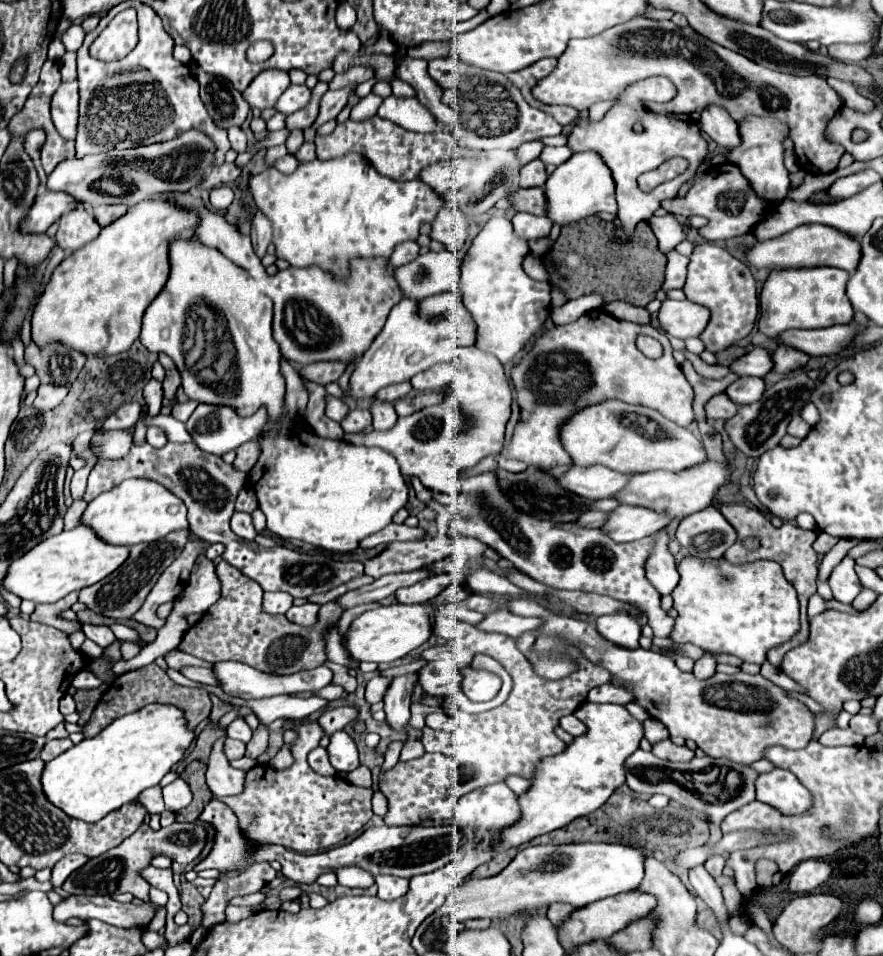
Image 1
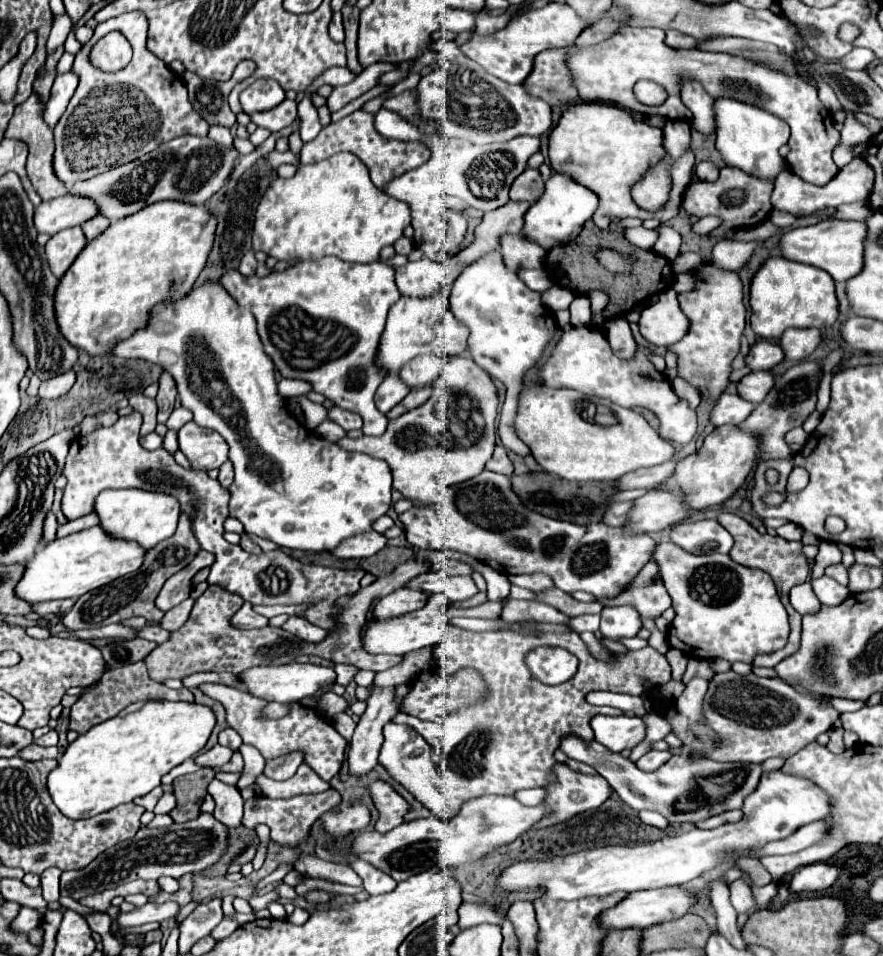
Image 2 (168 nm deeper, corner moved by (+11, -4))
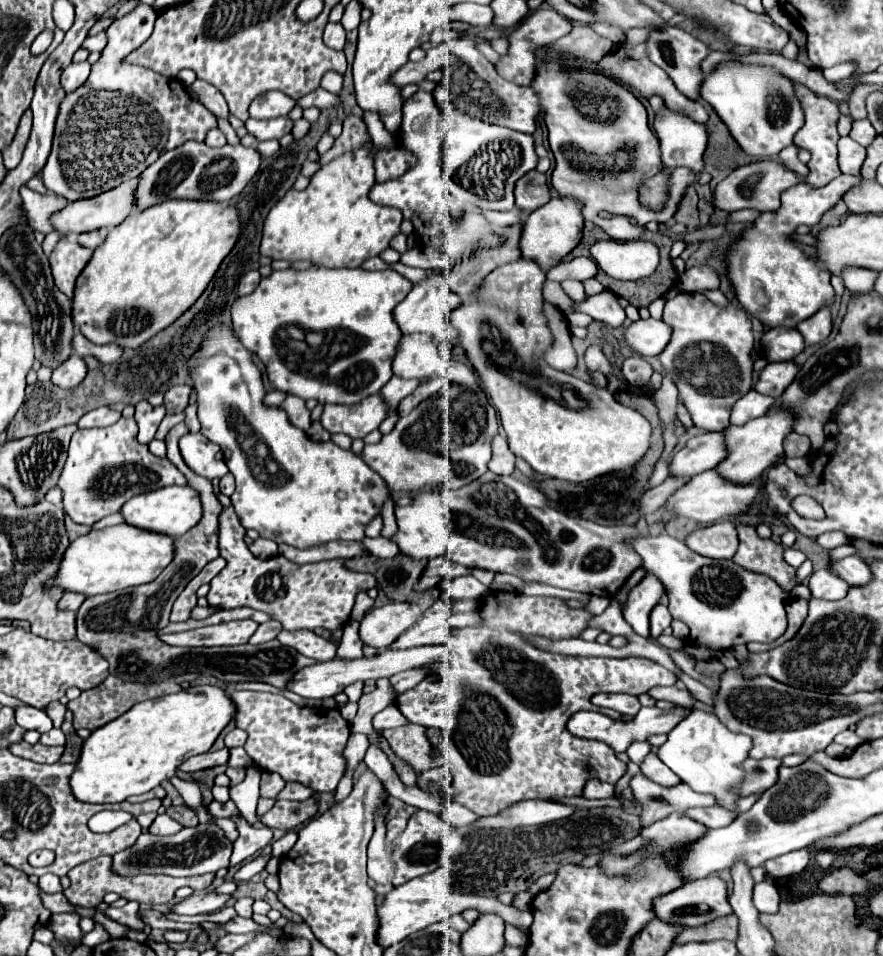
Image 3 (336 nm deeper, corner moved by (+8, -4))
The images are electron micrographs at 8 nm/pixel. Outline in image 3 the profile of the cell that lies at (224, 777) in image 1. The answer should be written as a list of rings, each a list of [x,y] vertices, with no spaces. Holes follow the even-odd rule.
[[[232,818],[232,820],[236,822],[240,836],[234,842],[230,868],[240,864],[240,862],[246,862],[254,854],[258,854],[266,844],[272,842],[272,830],[270,828],[254,828],[248,822],[244,822],[242,818]]]

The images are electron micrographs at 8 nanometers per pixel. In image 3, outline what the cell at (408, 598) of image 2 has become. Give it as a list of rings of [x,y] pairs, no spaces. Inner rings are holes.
[[[392,602],[374,608],[362,618],[358,636],[364,646],[376,650],[386,648],[418,620],[420,612],[422,612],[420,606],[406,604],[406,602]]]

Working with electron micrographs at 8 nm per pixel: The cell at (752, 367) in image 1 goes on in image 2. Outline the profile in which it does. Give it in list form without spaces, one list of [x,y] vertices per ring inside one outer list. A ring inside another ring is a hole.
[[[759,340],[757,344],[751,346],[751,350],[749,350],[747,358],[745,358],[745,364],[753,372],[759,372],[759,370],[771,370],[781,360],[783,360],[783,352],[781,352],[779,344],[773,344],[773,342],[767,342],[767,340]]]

